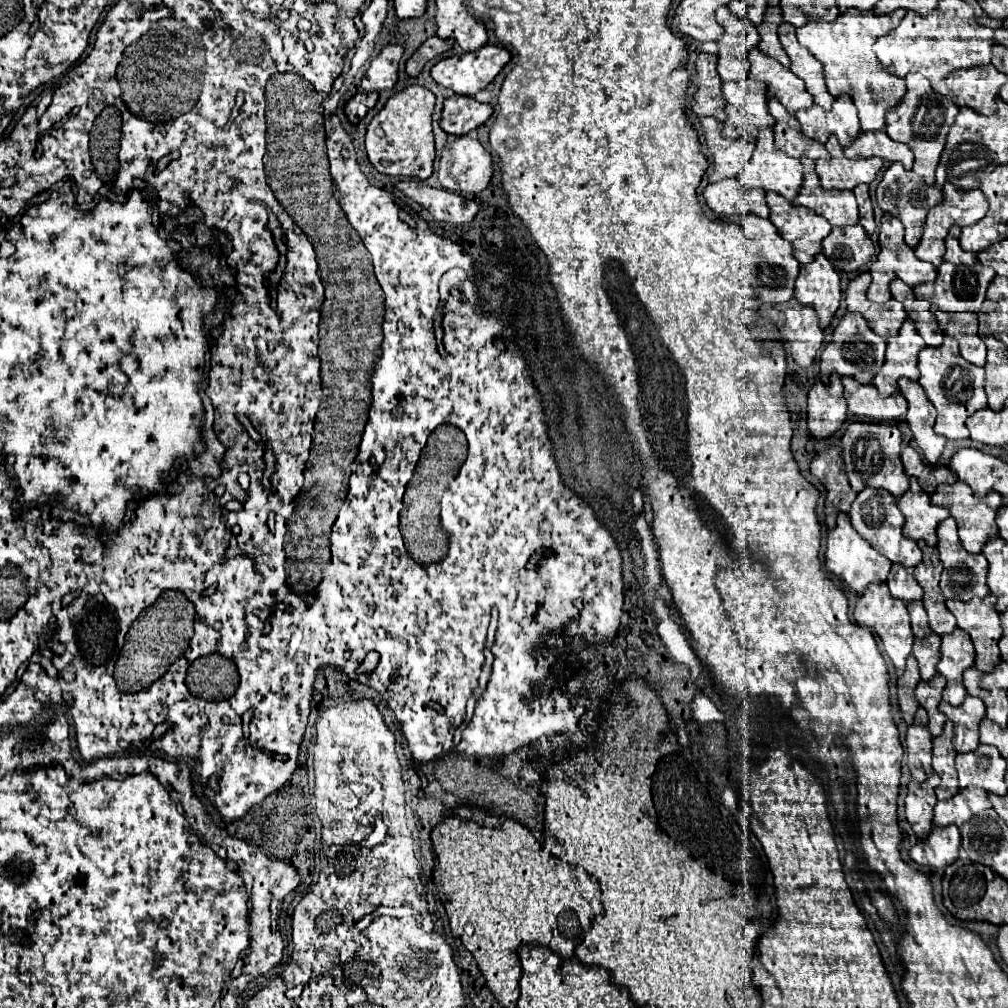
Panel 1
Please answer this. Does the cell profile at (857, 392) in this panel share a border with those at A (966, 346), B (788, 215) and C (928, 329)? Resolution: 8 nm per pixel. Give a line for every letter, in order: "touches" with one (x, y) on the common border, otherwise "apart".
A: apart
B: apart
C: apart

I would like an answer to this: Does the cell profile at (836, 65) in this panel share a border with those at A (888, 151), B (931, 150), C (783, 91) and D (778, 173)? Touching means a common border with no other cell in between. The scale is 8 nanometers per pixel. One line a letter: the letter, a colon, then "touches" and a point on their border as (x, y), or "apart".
A: touches (873, 130)
B: touches (895, 103)
C: apart
D: apart

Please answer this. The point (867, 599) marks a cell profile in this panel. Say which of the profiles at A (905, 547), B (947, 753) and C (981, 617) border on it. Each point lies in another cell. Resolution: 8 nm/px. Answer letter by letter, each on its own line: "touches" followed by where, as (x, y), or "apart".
A: apart
B: apart
C: apart

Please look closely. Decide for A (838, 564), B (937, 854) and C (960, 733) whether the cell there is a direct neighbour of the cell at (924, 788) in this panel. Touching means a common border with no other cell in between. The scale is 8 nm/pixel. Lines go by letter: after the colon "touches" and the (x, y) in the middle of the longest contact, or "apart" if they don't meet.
A: apart
B: touches (926, 834)
C: apart

